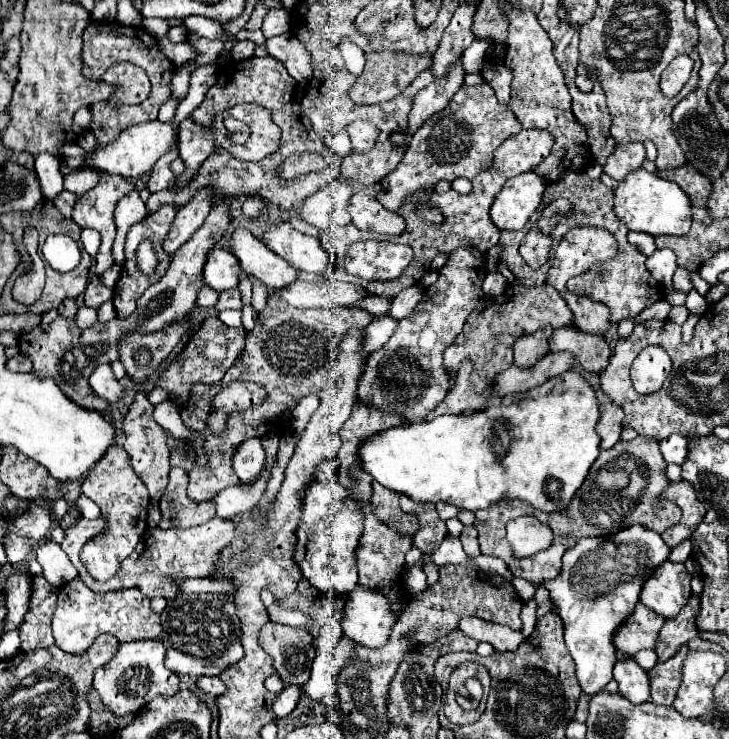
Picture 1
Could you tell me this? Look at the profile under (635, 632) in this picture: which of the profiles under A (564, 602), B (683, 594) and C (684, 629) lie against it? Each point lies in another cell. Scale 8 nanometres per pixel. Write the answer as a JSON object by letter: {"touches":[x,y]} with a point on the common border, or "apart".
{"A":{"touches":[621,626]},"B":{"touches":[653,610]},"C":{"touches":[658,633]}}

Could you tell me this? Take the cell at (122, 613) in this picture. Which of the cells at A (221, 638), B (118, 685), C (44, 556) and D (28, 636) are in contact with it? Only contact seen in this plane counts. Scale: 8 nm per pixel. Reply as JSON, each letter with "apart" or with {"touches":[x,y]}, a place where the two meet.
{"A":{"touches":[161,626]},"B":{"touches":[139,639]},"C":{"touches":[67,582]},"D":{"touches":[52,617]}}

